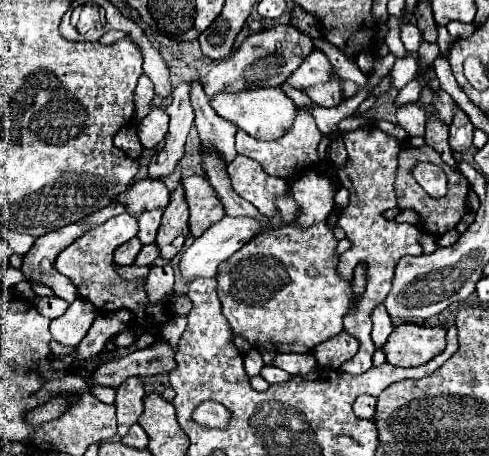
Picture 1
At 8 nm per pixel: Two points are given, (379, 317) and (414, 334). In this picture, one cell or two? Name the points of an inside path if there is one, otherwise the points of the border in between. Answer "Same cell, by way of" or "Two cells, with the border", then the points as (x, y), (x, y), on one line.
Two cells, with the border (382, 349), (383, 345), (387, 342), (389, 335), (393, 332), (394, 328)

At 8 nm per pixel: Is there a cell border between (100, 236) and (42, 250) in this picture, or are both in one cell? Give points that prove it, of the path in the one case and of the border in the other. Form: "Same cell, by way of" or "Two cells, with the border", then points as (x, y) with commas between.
Two cells, with the border (56, 267), (57, 255), (63, 249), (72, 245), (73, 241), (76, 241), (83, 233), (86, 233), (86, 230), (102, 225), (106, 220), (110, 219)

